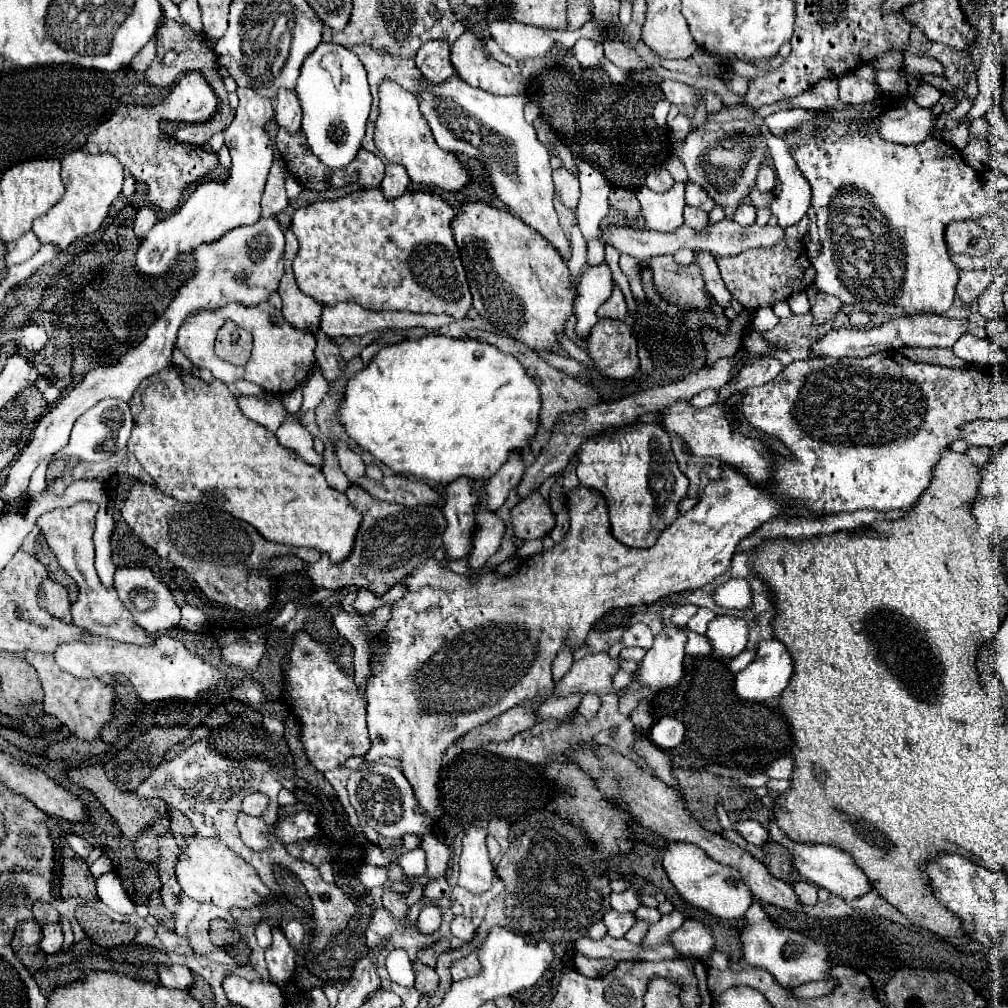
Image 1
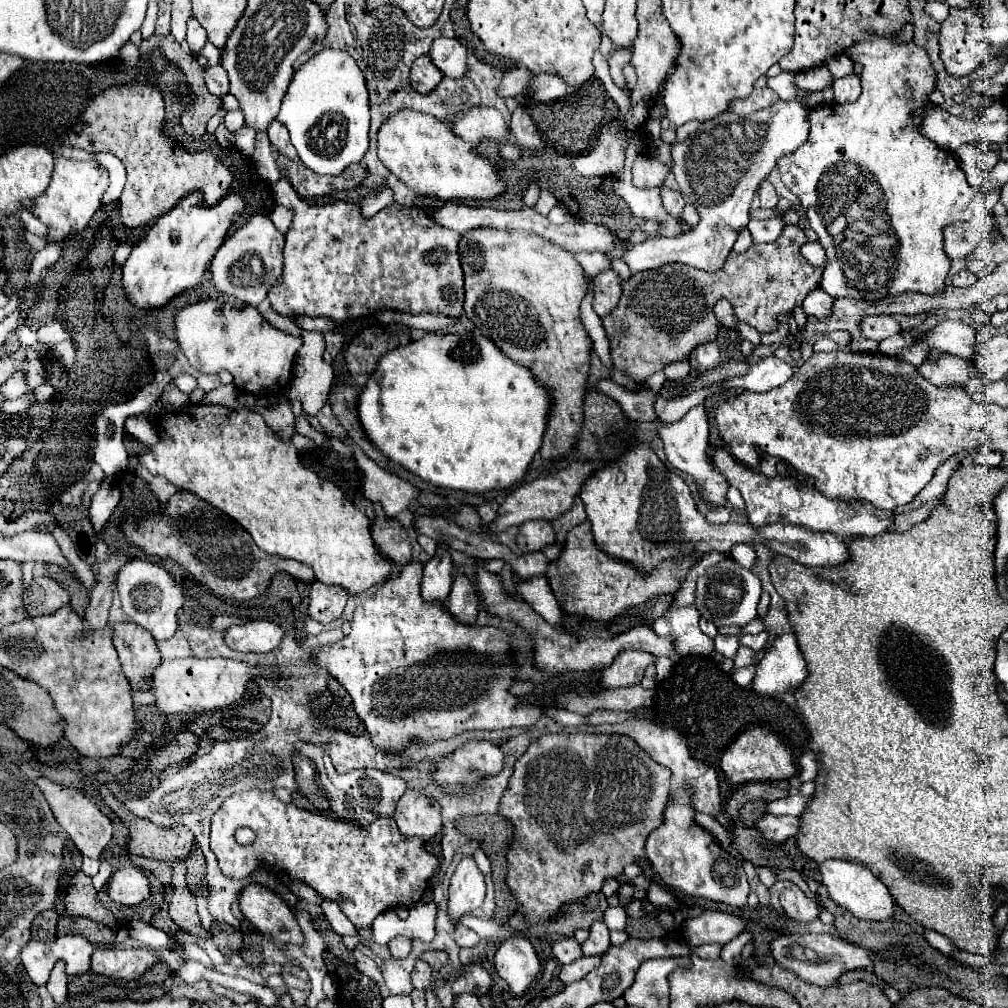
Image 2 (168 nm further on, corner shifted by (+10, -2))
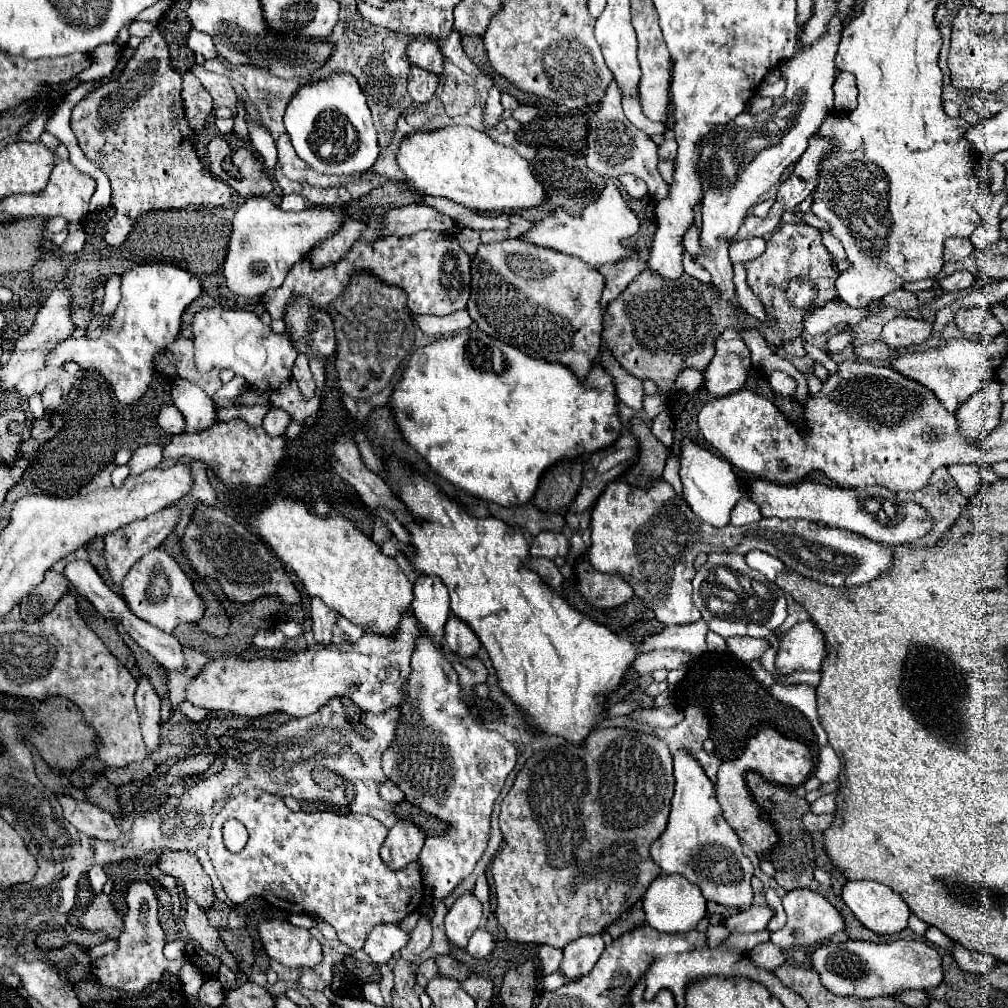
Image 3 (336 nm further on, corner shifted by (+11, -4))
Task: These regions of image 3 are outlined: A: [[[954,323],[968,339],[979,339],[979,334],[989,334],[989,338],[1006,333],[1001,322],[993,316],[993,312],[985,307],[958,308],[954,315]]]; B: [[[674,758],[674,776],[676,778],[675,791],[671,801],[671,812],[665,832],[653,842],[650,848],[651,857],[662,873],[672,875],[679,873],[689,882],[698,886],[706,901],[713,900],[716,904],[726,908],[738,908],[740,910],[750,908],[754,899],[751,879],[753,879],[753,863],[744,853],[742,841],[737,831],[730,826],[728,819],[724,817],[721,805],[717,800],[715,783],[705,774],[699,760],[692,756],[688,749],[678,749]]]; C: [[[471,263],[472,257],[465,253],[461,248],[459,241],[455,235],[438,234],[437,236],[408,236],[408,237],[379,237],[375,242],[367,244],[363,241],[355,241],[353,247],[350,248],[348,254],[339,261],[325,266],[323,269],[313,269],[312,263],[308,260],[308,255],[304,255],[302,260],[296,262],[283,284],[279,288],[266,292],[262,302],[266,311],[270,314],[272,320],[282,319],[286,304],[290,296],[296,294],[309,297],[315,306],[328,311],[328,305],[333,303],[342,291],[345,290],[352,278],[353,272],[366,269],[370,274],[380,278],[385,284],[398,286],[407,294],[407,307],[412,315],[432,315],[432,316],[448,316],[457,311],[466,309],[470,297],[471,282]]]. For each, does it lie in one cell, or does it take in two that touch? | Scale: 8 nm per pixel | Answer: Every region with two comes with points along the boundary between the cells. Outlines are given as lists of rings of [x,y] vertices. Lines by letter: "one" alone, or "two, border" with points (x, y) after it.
A: one
B: one
C: one

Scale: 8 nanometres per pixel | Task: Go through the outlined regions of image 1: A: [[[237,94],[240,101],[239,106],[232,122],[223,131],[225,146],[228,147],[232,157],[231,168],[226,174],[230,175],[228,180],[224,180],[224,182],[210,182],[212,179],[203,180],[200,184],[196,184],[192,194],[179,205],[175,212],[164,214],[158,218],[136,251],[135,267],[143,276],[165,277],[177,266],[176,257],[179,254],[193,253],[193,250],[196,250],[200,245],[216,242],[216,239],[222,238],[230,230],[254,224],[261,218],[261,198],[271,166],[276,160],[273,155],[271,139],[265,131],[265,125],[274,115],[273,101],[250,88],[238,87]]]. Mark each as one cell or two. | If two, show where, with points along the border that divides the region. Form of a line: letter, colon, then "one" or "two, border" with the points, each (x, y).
A: one

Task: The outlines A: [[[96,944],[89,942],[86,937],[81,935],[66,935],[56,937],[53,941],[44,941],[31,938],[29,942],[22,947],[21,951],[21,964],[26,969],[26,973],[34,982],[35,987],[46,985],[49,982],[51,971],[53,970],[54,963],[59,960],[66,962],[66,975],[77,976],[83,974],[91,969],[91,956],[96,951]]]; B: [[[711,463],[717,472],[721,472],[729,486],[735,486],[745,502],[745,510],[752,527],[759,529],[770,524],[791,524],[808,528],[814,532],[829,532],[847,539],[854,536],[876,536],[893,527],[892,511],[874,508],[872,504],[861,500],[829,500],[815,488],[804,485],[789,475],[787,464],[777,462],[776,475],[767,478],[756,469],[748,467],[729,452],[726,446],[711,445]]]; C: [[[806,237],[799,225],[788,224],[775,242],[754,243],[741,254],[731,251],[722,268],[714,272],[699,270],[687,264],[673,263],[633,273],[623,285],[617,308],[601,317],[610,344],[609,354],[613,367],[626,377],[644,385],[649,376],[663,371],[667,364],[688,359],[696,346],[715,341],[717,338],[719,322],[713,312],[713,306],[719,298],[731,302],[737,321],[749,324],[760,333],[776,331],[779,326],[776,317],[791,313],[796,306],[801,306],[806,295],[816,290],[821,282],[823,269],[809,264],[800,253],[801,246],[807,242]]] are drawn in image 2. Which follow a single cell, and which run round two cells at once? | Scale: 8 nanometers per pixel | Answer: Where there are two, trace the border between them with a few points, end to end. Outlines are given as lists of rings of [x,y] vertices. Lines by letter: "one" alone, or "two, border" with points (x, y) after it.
A: one
B: one
C: one

